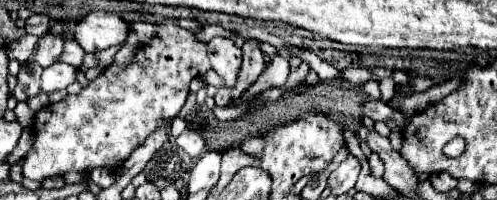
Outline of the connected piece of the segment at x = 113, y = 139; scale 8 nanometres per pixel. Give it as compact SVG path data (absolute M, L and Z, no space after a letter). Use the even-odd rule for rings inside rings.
M163 21L159 25L157 37L151 39L149 45L141 47L129 67L115 67L109 65L101 77L97 77L89 87L81 89L77 95L67 95L59 103L51 103L45 109L37 111L35 115L35 143L31 151L25 157L23 163L23 175L33 181L41 181L45 177L53 177L59 173L75 171L75 173L89 173L97 167L107 169L119 169L123 161L129 159L129 155L145 143L145 139L159 129L159 123L163 119L173 119L179 115L187 93L189 83L199 73L205 73L211 69L209 57L207 57L207 45L197 41L191 31L179 27L175 21Z

